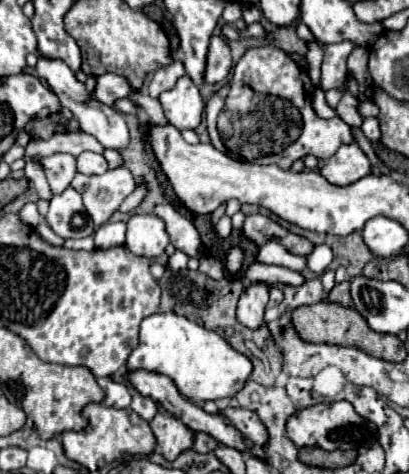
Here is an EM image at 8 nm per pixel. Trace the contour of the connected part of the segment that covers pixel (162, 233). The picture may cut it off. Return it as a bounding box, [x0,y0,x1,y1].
[127,214,169,258]

